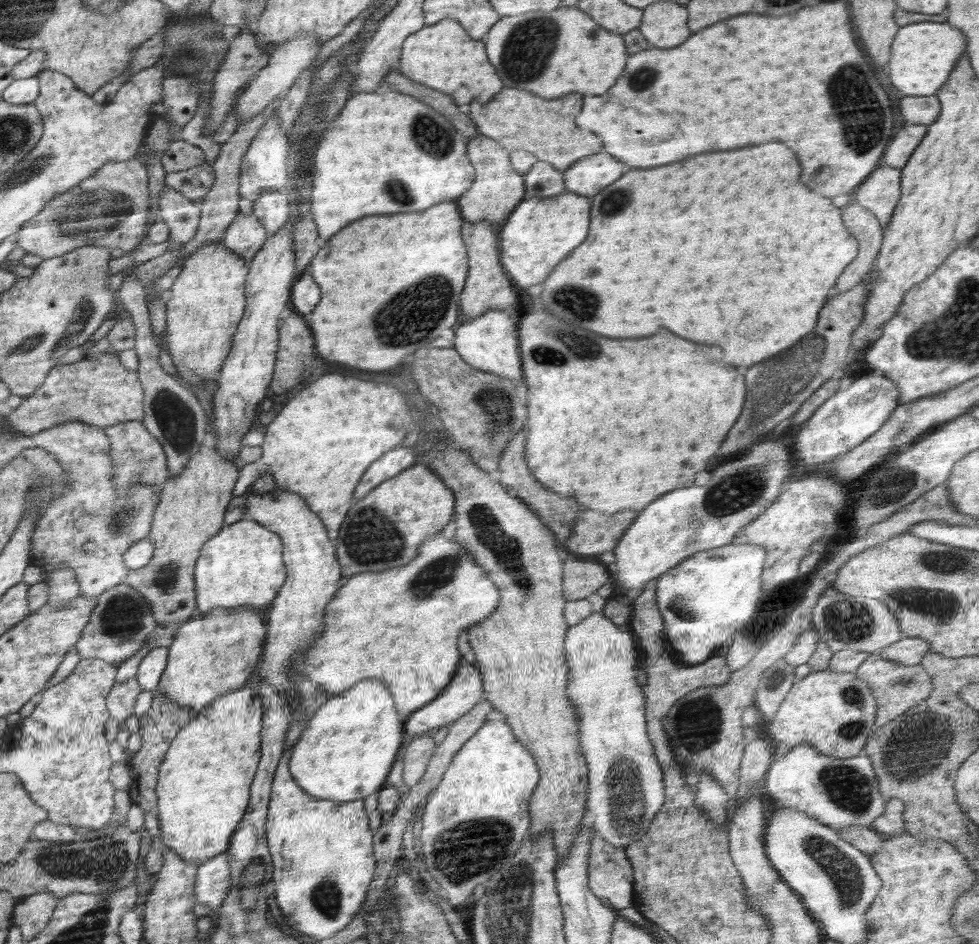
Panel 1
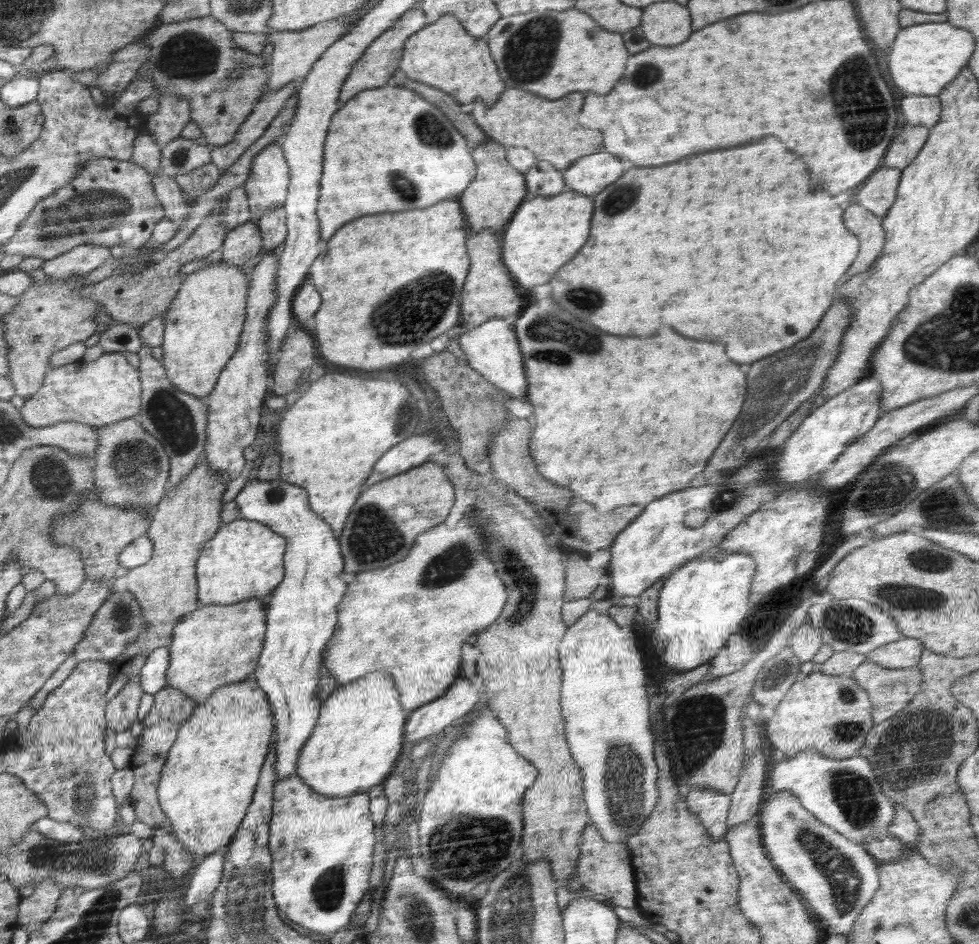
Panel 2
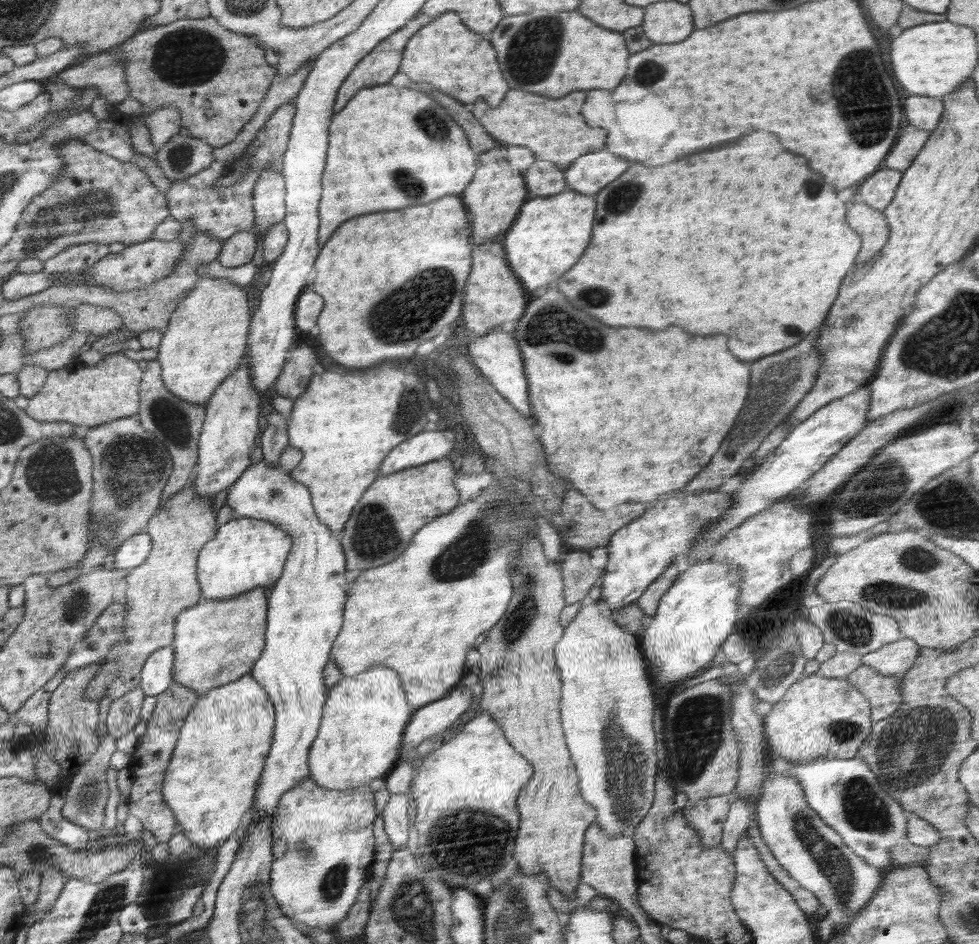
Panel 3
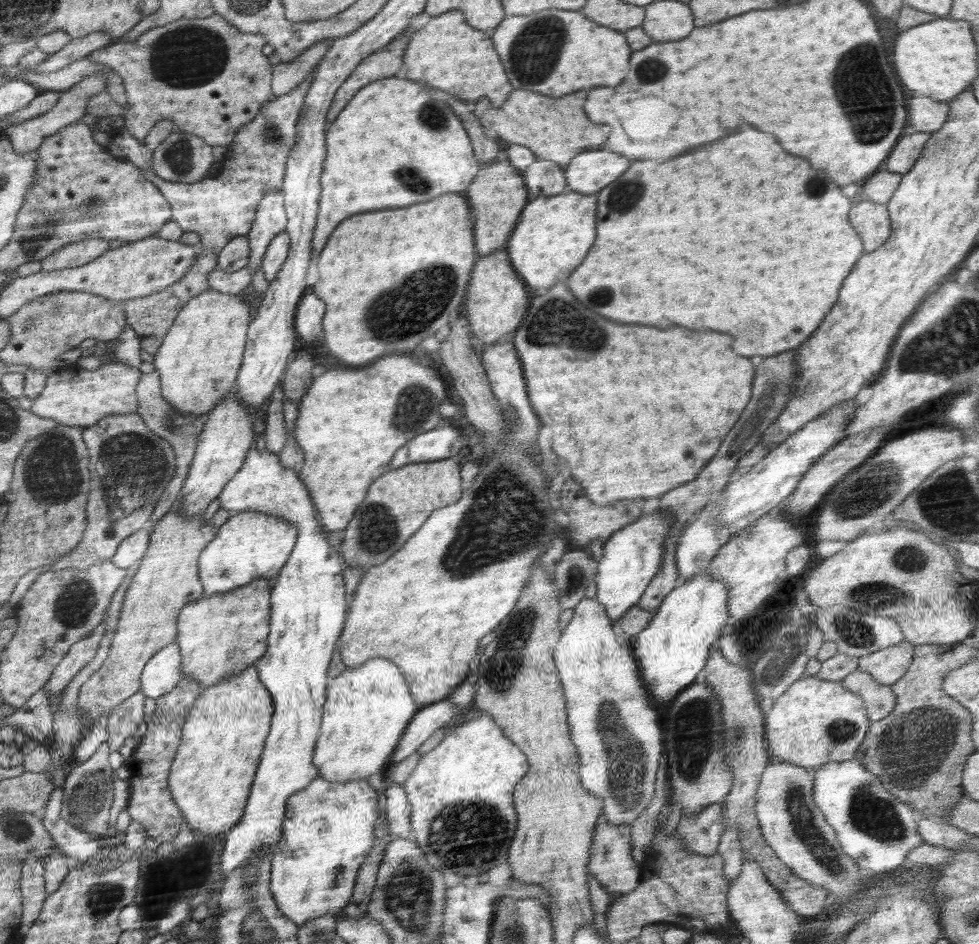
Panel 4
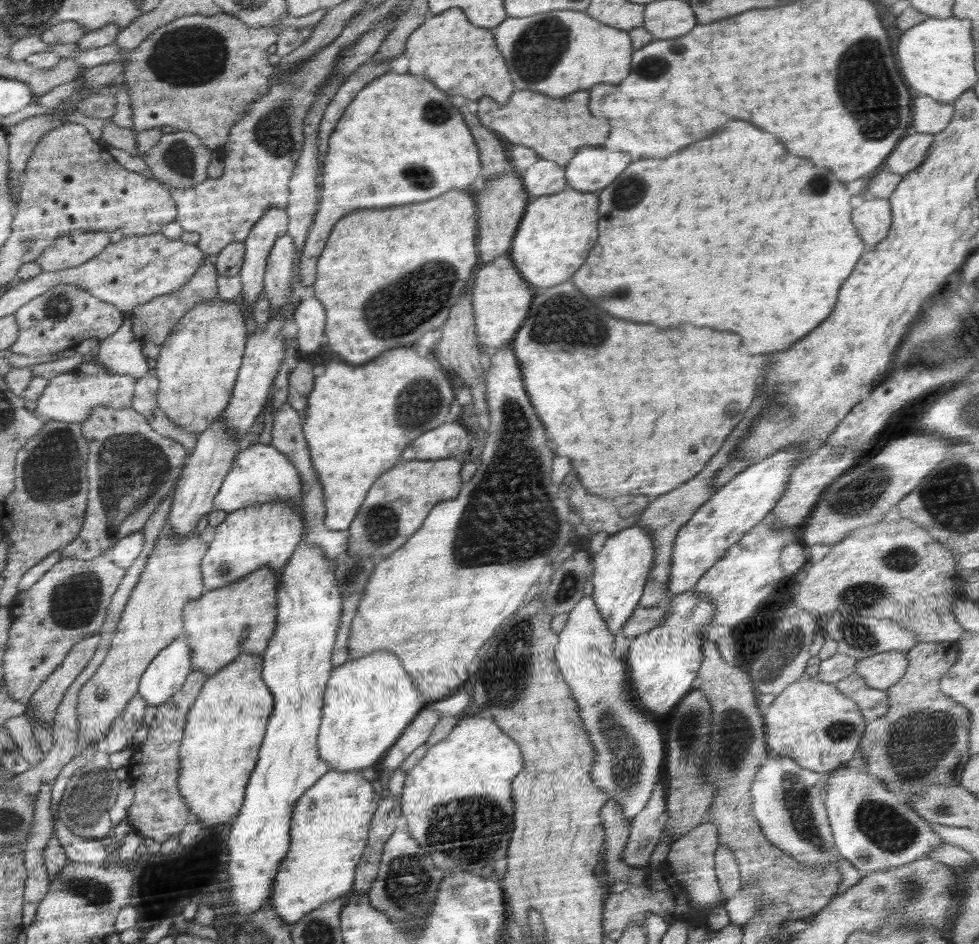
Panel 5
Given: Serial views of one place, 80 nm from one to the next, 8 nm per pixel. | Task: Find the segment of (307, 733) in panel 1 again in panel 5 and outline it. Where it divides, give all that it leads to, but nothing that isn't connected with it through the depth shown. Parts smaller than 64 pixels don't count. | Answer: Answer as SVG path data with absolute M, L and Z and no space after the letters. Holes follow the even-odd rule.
M387 650L348 660L334 666L327 682L324 726L319 726L320 756L331 770L362 770L386 754L386 750L406 732L422 704L403 663Z

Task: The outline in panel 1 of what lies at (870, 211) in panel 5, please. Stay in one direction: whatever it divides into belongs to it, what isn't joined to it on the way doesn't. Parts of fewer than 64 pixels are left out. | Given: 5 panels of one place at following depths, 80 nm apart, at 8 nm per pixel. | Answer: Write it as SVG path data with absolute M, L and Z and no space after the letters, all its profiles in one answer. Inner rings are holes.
M851 201L842 214L842 220L848 232L858 240L859 249L850 266L838 276L834 288L830 290L830 296L850 290L862 280L862 276L875 262L883 241L883 228L876 215L860 203Z

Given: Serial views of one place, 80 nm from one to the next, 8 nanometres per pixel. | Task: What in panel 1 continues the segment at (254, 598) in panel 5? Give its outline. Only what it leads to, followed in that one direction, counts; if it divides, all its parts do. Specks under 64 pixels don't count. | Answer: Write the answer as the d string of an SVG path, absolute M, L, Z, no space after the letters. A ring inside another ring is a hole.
M248 604L239 608L214 608L211 612L200 612L196 618L185 622L175 634L175 641L170 648L170 660L160 679L158 690L155 692L165 694L169 700L189 708L194 716L204 712L213 701L219 700L233 690L238 690L244 684L262 654L262 642L266 638L266 626L262 614L256 612ZM220 658L220 666L230 670L210 670L220 668L212 664Z

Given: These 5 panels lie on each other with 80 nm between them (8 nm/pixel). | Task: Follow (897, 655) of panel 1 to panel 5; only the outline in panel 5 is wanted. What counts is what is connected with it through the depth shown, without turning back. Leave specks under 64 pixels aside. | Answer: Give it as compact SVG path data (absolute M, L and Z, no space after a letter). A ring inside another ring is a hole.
M886 651L868 658L863 658L855 664L855 672L864 678L865 683L875 689L889 689L905 674L908 666L907 652Z

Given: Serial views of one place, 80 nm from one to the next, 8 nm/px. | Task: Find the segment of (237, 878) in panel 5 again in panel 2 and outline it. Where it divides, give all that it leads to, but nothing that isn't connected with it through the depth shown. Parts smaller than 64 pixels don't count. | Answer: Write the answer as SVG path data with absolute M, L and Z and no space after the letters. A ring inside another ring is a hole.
M282 478L263 480L249 479L238 497L234 499L238 504L240 519L255 520L271 527L276 534L287 539L288 546L284 557L287 576L275 588L275 592L268 598L267 643L263 646L263 656L256 666L253 680L259 682L263 690L268 690L268 698L272 698L272 710L276 710L275 724L275 769L276 783L286 777L298 775L300 749L304 746L312 729L316 726L322 699L318 697L318 682L322 678L322 664L328 644L335 637L338 628L338 606L342 602L348 582L345 579L346 562L343 558L342 546L331 529L331 525L324 522L310 507L308 494L299 486L284 482Z

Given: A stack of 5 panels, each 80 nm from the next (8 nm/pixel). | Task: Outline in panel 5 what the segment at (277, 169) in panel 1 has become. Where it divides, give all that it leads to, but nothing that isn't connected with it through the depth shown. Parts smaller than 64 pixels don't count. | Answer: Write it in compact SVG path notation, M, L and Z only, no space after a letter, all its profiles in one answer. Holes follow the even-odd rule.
M268 209L251 229L250 236L243 240L245 259L239 275L242 279L241 295L238 299L252 306L263 289L268 266L268 255L275 242L287 232L290 221L284 209Z

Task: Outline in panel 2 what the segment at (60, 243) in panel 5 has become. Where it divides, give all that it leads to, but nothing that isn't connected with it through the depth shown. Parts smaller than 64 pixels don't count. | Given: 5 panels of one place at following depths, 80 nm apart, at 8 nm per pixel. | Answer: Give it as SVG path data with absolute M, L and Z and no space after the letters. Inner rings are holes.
M78 245L75 249L69 250L59 257L44 261L41 269L43 273L48 276L48 281L43 285L42 281L39 280L32 282L28 290L15 296L18 298L18 304L13 310L1 316L3 332L5 332L3 339L7 344L7 350L9 350L7 352L7 359L8 363L10 363L10 370L8 370L8 374L5 376L15 384L15 390L20 397L28 399L39 392L46 381L47 374L51 368L51 356L55 352L67 346L75 345L77 342L85 342L87 338L90 338L92 334L97 332L98 328L96 328L94 318L97 318L97 312L102 310L103 307L98 301L76 298L76 294L73 294L73 290L81 288L82 285L75 283L71 278L73 278L73 276L86 276L89 272L96 270L98 266L102 266L104 262L110 259L112 259L112 257L109 247Z

